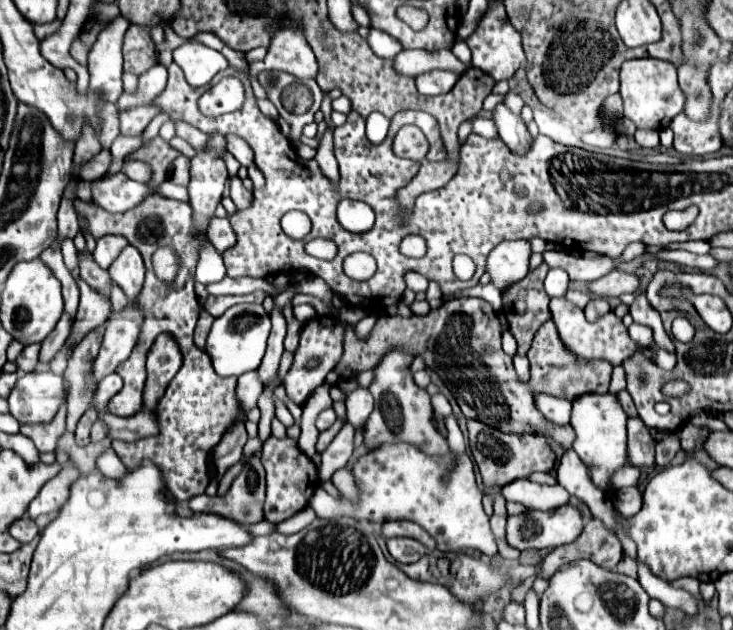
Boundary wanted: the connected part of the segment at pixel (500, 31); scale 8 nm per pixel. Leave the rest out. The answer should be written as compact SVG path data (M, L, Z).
M491 1L487 13L481 17L477 29L465 39L465 43L469 45L471 53L473 53L473 67L483 69L485 73L495 79L511 79L515 75L515 71L525 63L525 53L521 47L521 35L519 31L509 23L509 17L505 15L505 7L501 1Z

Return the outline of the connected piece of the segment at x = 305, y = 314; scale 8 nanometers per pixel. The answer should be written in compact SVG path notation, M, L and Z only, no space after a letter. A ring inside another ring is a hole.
M297 305L297 307L293 307L293 315L299 323L307 323L317 317L317 311L313 305Z

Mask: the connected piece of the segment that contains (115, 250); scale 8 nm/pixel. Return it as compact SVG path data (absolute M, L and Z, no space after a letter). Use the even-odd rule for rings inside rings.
M105 235L101 239L97 239L97 249L93 253L97 265L101 269L109 269L109 265L115 261L115 257L121 253L121 249L127 245L125 237L119 235Z

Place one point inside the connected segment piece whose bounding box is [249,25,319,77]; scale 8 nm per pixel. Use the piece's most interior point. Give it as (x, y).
(289, 51)

